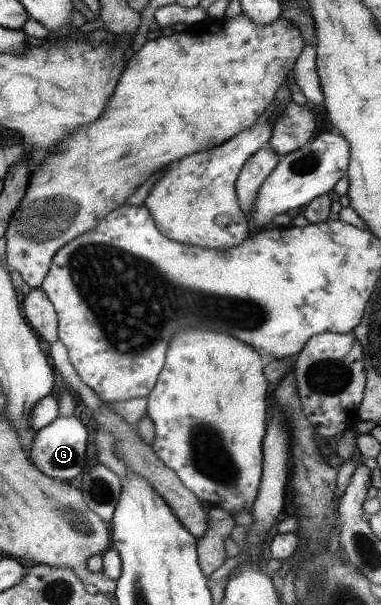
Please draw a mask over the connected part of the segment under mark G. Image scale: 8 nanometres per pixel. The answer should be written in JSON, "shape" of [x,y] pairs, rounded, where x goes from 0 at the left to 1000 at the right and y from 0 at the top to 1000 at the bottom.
{"shape":[[[207,688],[150,689],[118,707],[105,707],[89,721],[79,737],[79,760],[108,779],[136,792],[184,793],[197,790],[226,770],[228,724],[234,714],[213,699]]]}

